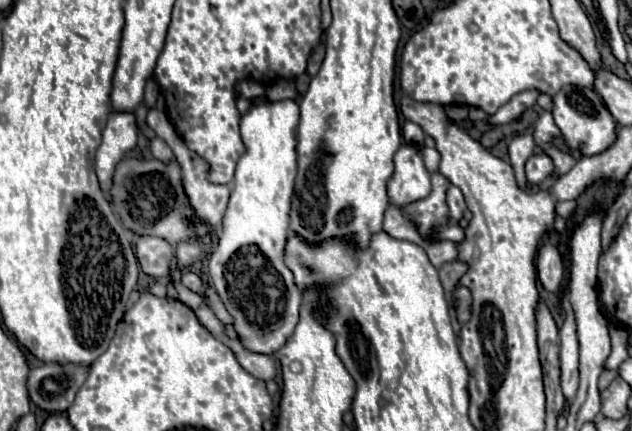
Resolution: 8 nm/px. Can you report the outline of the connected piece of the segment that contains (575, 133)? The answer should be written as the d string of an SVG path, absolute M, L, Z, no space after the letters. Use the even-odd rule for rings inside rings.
M586 87L560 89L560 93L552 97L552 103L554 103L552 105L554 121L572 151L578 151L582 157L588 157L588 155L602 153L606 147L614 143L616 121L610 115L610 111L604 107L604 101L592 89L586 89Z

